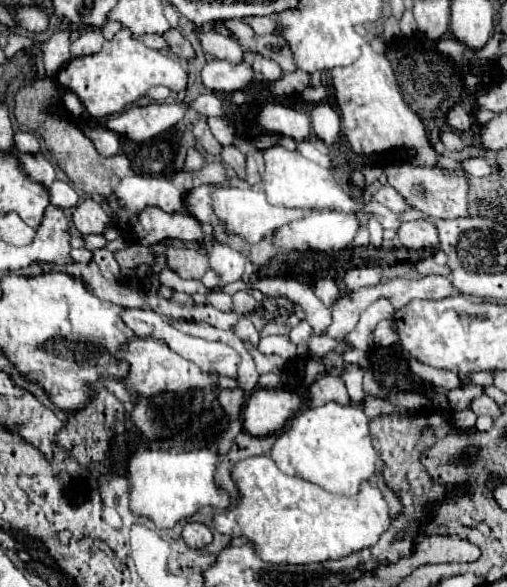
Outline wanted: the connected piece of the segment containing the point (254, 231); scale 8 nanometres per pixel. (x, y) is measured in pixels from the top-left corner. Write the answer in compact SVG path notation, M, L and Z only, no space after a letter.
M218 186L212 192L212 206L214 206L214 214L218 216L218 220L222 222L224 230L228 234L236 234L240 238L244 238L246 242L260 242L264 236L268 236L274 228L280 228L282 224L288 224L292 220L298 220L302 216L306 216L310 210L298 210L298 208L280 208L280 206L272 206L262 190L256 188L226 188L226 186Z

